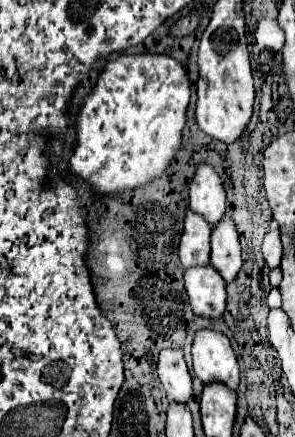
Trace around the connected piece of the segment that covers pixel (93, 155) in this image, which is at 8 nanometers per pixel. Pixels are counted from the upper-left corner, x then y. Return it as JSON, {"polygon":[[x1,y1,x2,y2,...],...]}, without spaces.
{"polygon":[[121,55,117,61,109,61,77,117,77,147,69,161,71,173,83,177,99,193,127,191,153,181,169,167,181,145,189,97,187,71,169,55]]}

